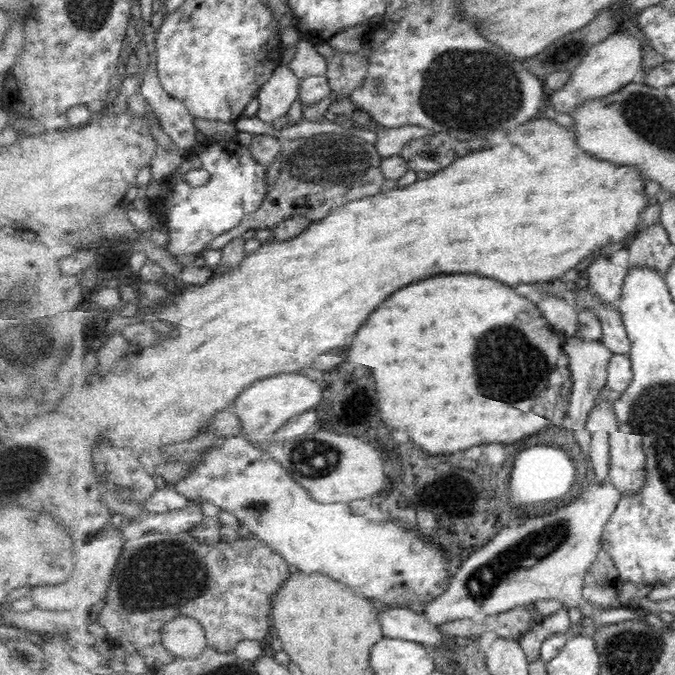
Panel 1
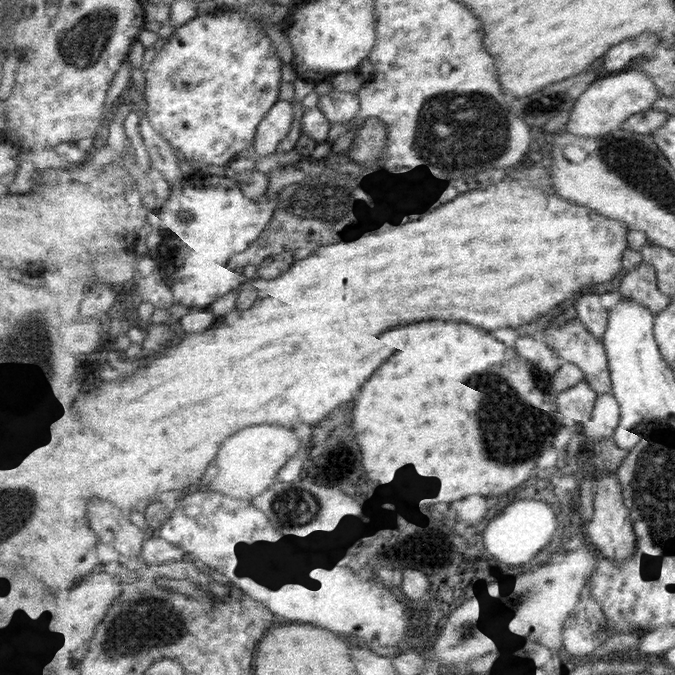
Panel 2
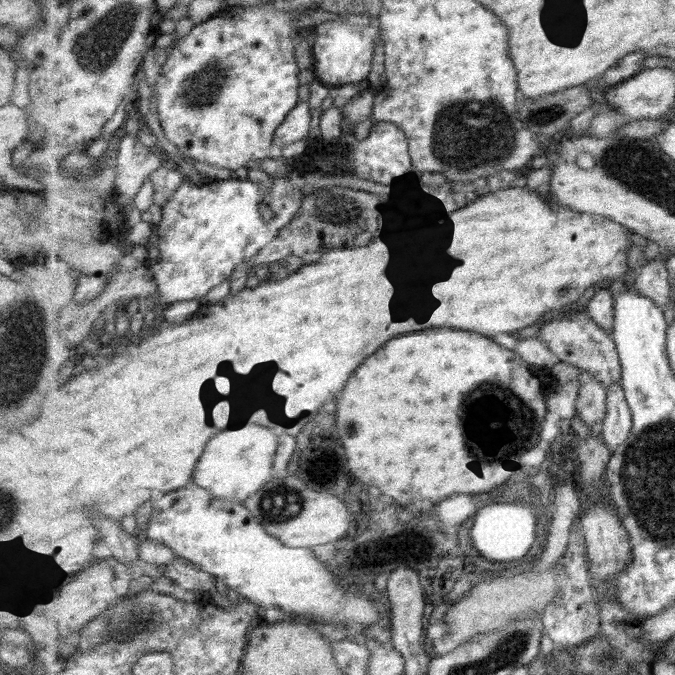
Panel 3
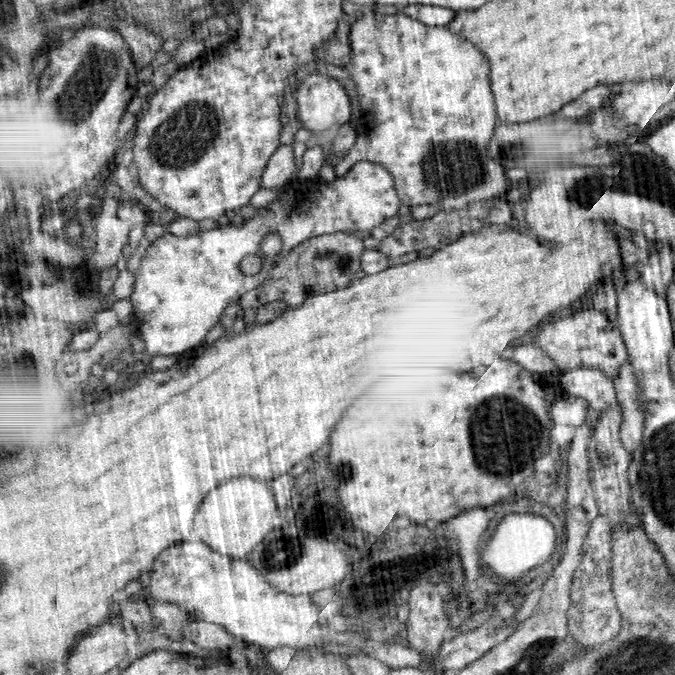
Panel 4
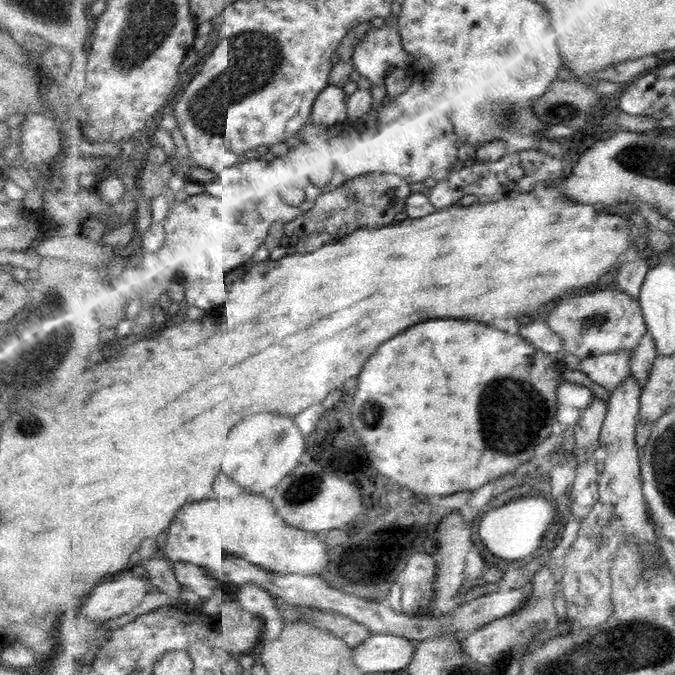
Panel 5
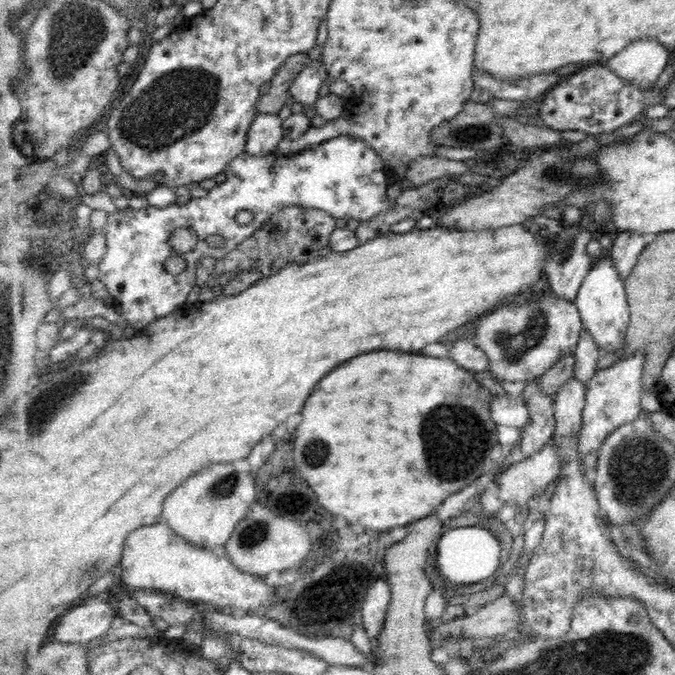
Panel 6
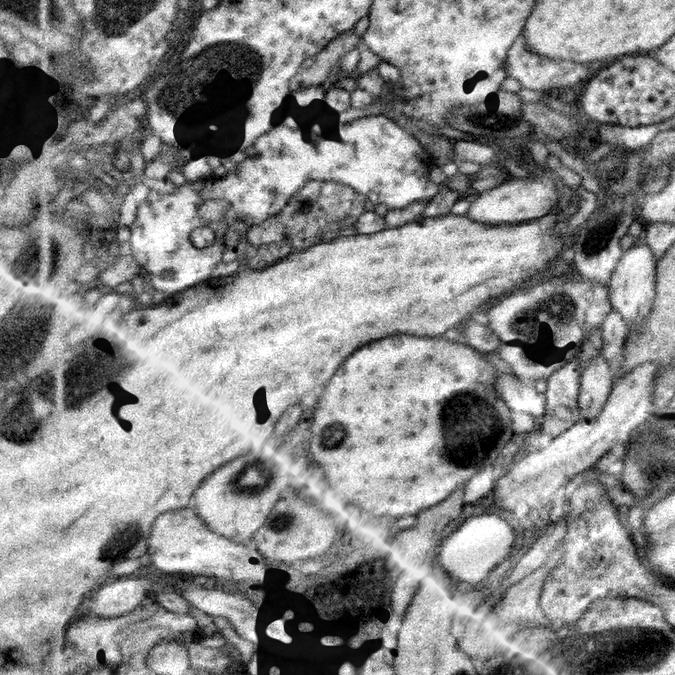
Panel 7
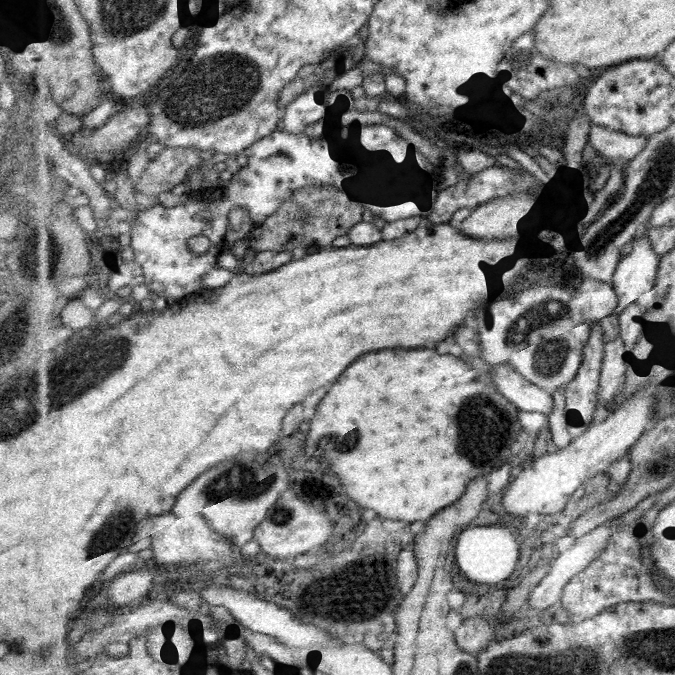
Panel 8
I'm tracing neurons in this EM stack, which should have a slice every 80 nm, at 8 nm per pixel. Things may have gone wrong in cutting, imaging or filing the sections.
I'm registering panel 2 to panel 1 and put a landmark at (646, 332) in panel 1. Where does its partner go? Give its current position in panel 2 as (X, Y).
(633, 377)

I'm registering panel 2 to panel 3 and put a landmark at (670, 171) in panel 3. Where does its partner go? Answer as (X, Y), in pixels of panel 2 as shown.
(658, 165)

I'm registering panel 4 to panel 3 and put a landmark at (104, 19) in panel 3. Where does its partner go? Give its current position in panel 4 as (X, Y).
(78, 76)

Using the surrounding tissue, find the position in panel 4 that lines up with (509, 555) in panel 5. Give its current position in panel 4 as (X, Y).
(510, 578)

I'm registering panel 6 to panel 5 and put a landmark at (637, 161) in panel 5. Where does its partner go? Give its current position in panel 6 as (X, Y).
(560, 174)

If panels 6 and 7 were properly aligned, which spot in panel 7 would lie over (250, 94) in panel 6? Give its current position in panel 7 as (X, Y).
(289, 70)

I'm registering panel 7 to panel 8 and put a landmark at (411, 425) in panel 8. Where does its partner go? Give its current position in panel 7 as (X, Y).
(395, 424)

